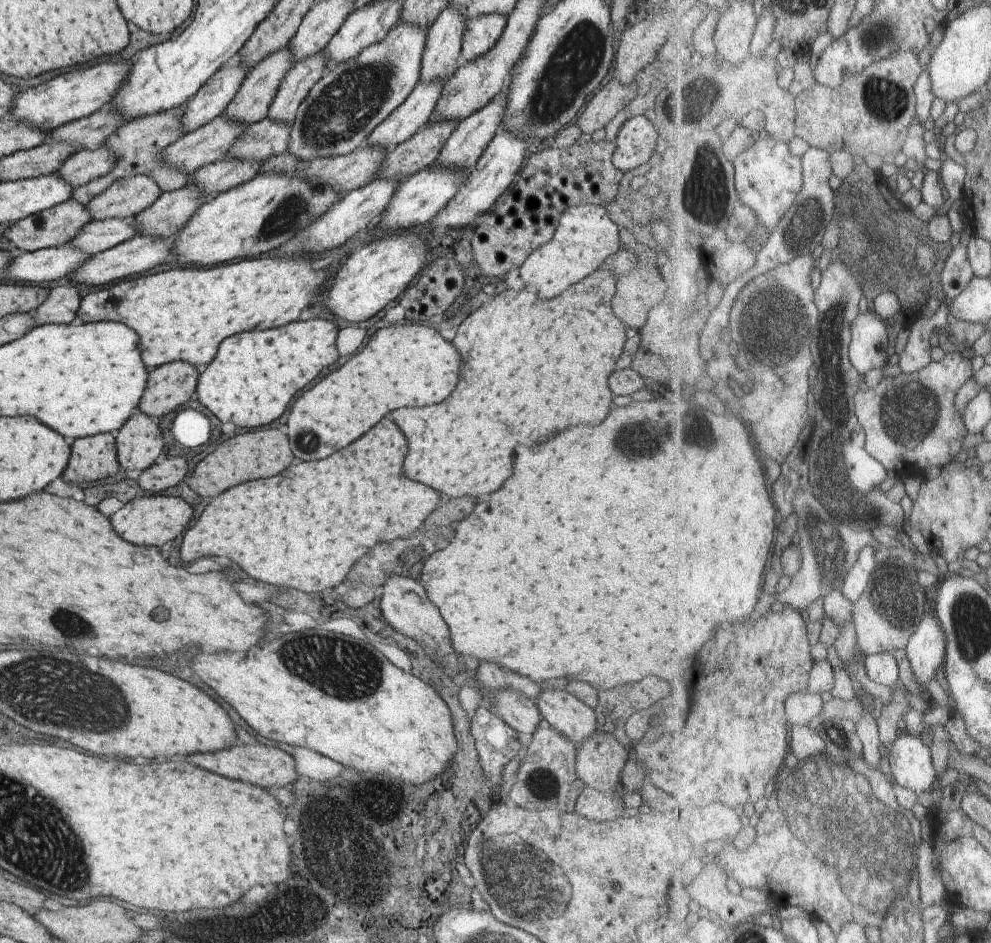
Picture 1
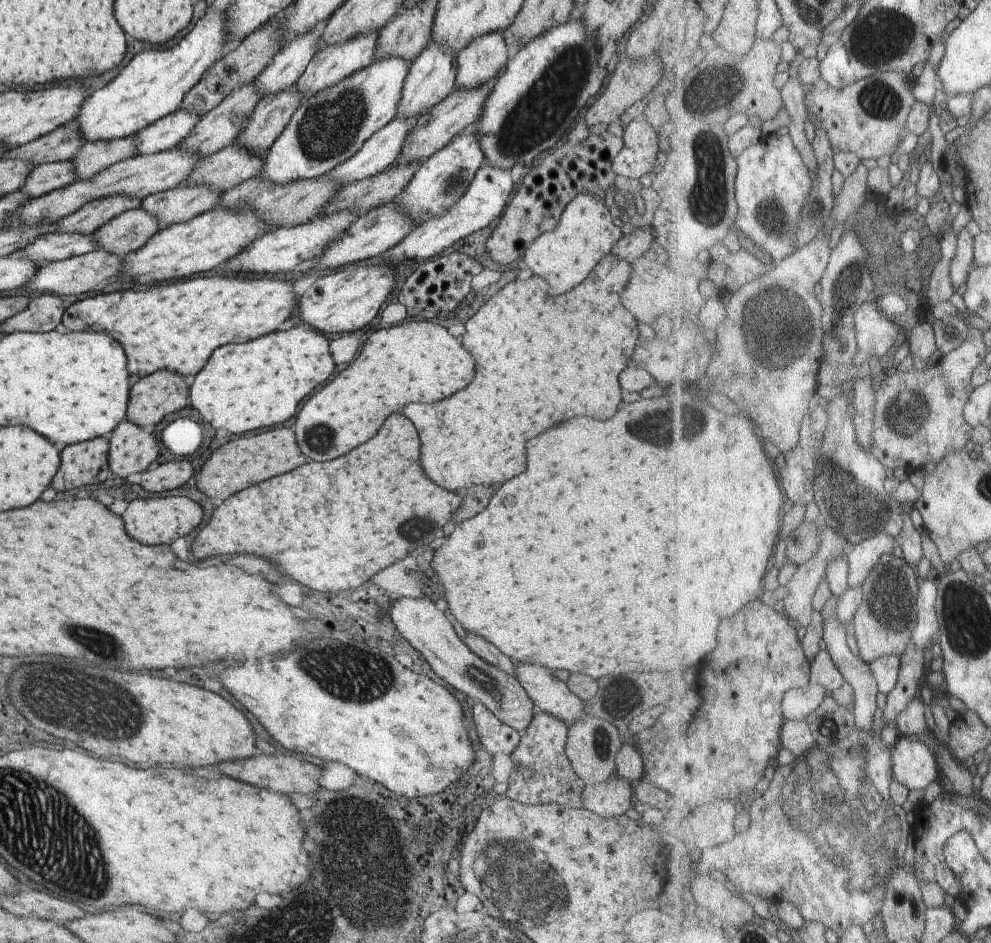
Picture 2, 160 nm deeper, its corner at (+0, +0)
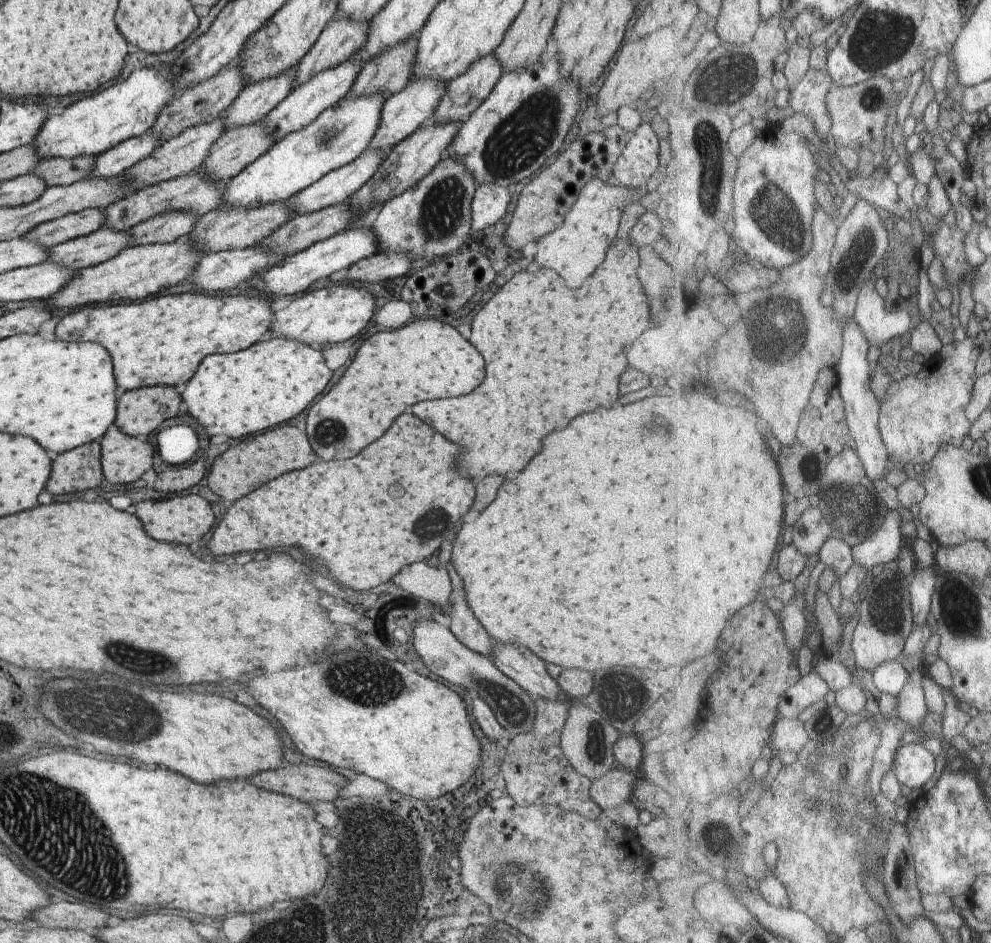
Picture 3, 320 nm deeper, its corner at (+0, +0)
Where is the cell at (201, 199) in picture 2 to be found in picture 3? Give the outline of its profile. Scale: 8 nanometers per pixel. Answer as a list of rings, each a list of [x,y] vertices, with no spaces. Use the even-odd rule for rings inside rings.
[[[171,211],[145,222],[132,226],[129,231],[129,244],[127,247],[139,245],[167,244],[175,240],[186,238],[189,231],[194,227],[197,217],[191,213]]]

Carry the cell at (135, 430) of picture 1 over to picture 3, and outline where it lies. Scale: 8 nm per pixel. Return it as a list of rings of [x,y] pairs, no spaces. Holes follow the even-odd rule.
[[[112,424],[97,441],[104,483],[133,482],[151,467],[153,450],[144,437],[130,437]]]

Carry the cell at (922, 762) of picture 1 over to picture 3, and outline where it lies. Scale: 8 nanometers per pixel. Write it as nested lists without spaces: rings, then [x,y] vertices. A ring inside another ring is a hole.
[[[921,742],[907,743],[902,745],[898,750],[896,758],[895,773],[899,780],[913,790],[921,792],[921,786],[925,786],[937,772],[937,762],[935,762],[936,754],[925,748]]]

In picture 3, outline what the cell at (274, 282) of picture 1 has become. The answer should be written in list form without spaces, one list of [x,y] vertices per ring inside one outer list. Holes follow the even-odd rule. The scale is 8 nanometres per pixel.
[[[187,290],[180,294],[149,298],[135,304],[122,302],[113,305],[87,305],[63,316],[54,328],[54,336],[68,343],[100,344],[109,353],[117,388],[123,388],[125,391],[145,386],[173,388],[185,384],[205,356],[236,353],[257,343],[272,321],[270,303],[271,299],[265,296],[258,294],[256,297],[248,297],[243,291],[236,297],[220,299]]]

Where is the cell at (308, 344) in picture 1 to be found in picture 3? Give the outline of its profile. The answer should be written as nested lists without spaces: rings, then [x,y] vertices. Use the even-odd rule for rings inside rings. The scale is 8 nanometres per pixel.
[[[274,338],[257,342],[236,353],[205,356],[179,396],[182,411],[187,412],[210,437],[223,434],[229,438],[243,438],[259,430],[267,430],[269,426],[283,425],[283,422],[297,416],[317,394],[323,392],[331,374],[321,350],[301,342]]]

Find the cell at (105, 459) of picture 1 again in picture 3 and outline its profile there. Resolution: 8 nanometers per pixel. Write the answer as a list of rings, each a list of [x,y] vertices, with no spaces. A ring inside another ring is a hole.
[[[98,441],[82,444],[51,456],[49,480],[45,490],[53,496],[67,492],[81,492],[104,483]]]

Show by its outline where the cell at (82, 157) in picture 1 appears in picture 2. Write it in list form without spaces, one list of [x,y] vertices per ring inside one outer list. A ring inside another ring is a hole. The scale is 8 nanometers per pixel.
[[[55,161],[33,166],[19,189],[29,199],[47,194],[50,190],[71,184],[75,178],[69,161]]]

